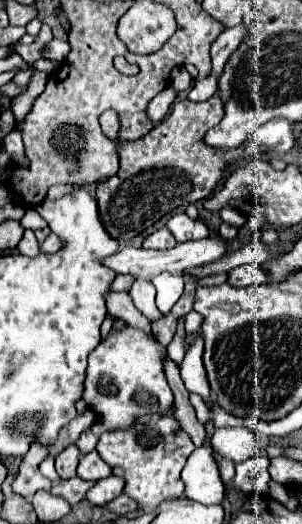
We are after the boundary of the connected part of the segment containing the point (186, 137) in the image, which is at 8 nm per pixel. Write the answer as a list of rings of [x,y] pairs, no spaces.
[[[219,93],[203,103],[191,103],[185,99],[175,103],[171,113],[145,137],[133,143],[121,143],[119,171],[103,183],[103,193],[95,193],[99,219],[113,239],[127,243],[157,223],[163,215],[207,199],[219,185],[223,171],[231,161],[245,161],[271,151],[255,139],[245,141],[237,149],[215,149],[205,145],[205,133],[223,117],[225,109]]]

